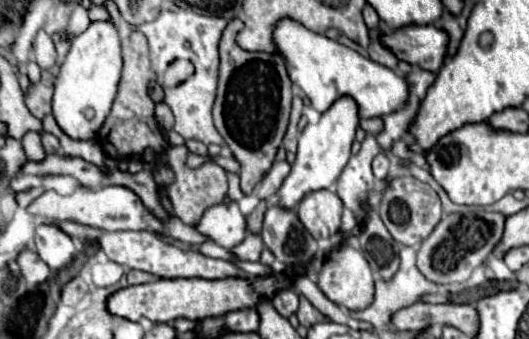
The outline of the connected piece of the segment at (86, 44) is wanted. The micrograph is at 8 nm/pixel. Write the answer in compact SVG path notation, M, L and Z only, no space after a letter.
M111 20L91 22L91 26L83 34L73 38L67 58L61 64L53 96L53 116L67 136L71 136L73 140L91 140L97 134L117 94L121 68L123 56L119 32Z

